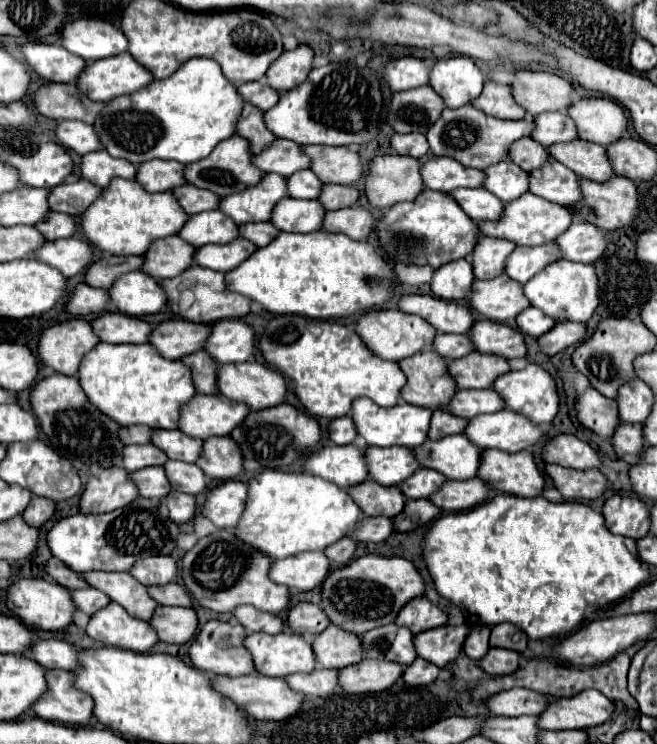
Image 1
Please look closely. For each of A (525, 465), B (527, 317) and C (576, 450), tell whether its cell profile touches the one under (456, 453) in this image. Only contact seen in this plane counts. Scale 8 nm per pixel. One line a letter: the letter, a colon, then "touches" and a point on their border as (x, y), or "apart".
A: touches (480, 462)
B: apart
C: apart

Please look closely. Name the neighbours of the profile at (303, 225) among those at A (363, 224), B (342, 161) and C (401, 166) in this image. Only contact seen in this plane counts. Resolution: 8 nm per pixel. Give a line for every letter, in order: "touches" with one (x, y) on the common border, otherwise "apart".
A: touches (323, 219)
B: apart
C: apart

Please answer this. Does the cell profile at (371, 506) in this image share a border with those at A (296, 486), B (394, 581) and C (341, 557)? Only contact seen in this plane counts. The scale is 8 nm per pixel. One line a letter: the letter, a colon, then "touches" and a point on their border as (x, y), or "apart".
A: touches (356, 503)
B: apart
C: apart

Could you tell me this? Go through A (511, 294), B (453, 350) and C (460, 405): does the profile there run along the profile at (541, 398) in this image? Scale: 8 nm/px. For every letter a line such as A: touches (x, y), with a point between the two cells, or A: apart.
A: apart
B: apart
C: touches (500, 395)

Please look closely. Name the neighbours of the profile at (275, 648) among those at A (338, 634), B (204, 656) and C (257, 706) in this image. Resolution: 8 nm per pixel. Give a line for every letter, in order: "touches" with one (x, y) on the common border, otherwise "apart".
A: touches (315, 655)
B: touches (250, 653)
C: touches (270, 676)

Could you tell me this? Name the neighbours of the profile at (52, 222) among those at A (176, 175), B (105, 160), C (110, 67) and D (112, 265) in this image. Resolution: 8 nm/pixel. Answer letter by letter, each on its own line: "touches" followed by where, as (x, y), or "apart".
A: apart
B: apart
C: apart
D: apart

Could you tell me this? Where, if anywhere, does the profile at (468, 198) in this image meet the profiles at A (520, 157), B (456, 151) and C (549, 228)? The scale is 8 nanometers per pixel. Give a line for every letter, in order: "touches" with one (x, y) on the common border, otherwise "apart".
A: apart
B: apart
C: touches (495, 220)

